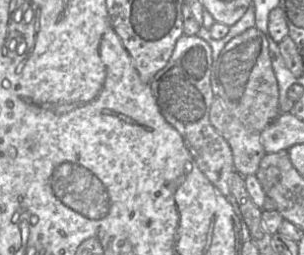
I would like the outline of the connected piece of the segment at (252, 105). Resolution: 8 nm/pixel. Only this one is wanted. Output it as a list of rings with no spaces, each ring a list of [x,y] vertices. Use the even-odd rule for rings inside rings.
[[[251,27],[233,37],[212,65],[211,85],[214,100],[210,109],[210,122],[229,143],[235,171],[242,176],[257,172],[267,153],[261,143],[261,132],[280,114],[279,87],[269,47],[269,36]]]

